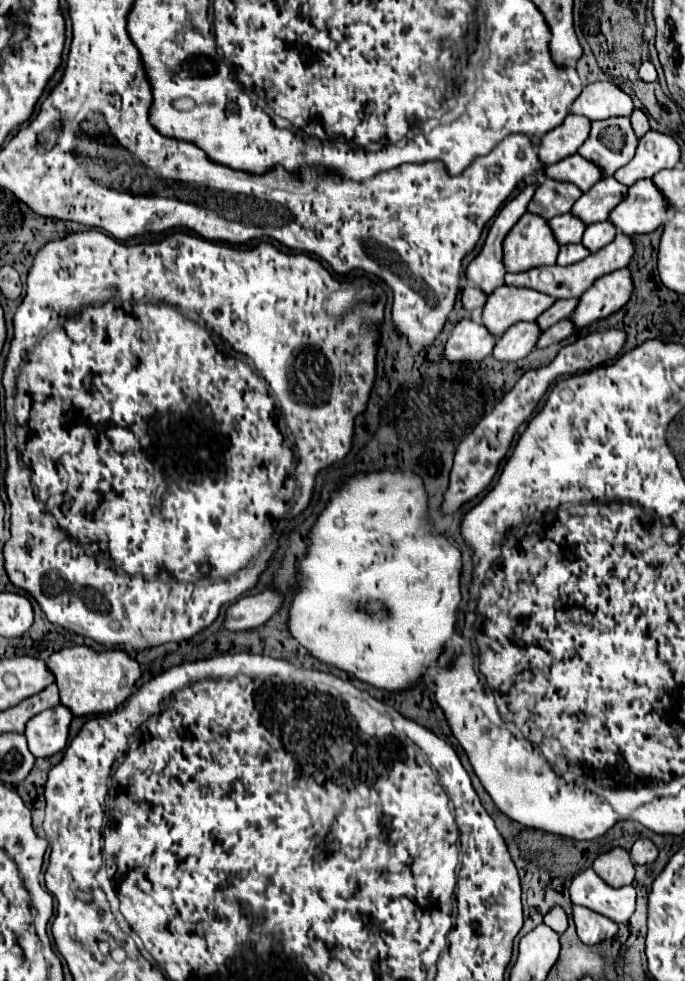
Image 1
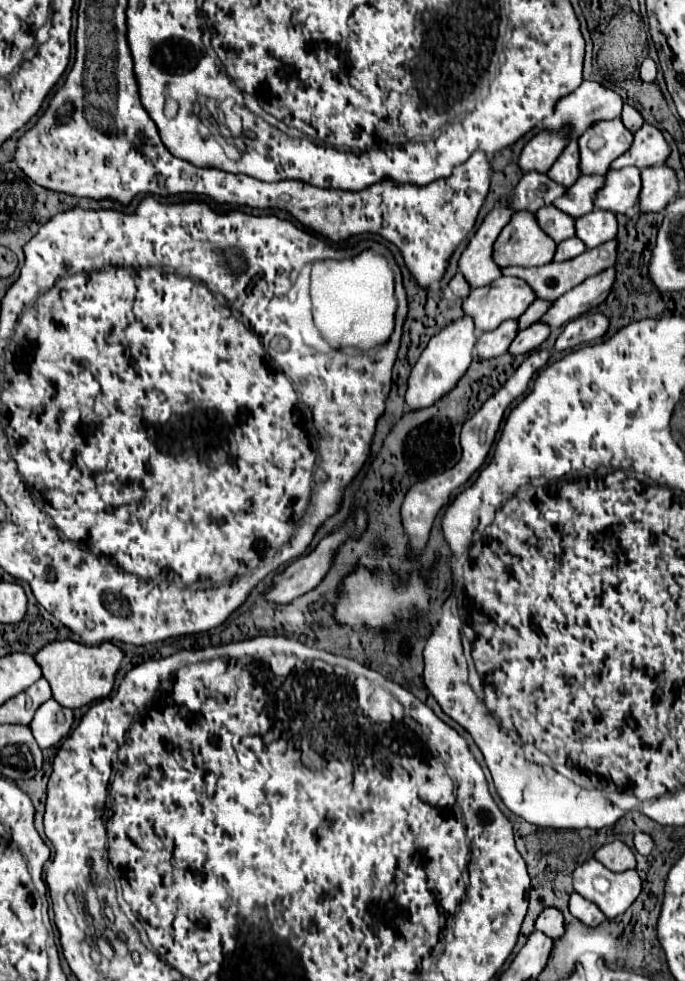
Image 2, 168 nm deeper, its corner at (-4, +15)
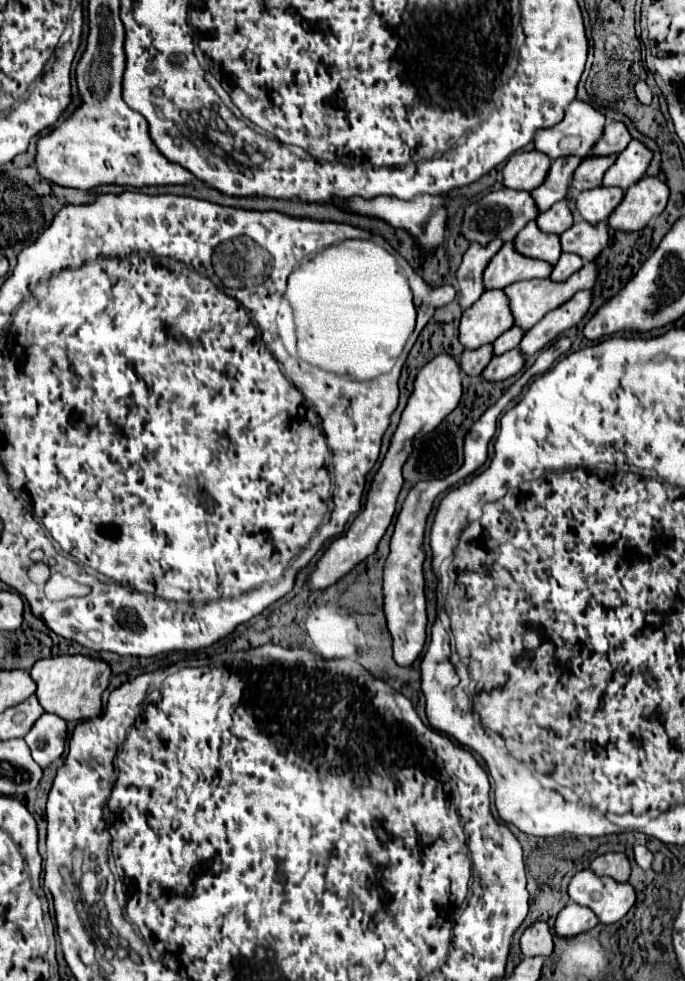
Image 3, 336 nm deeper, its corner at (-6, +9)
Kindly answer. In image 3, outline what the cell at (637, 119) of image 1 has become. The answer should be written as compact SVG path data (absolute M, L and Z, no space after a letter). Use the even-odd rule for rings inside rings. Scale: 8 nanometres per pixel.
M610 121L610 123L604 125L604 135L600 137L600 141L582 159L586 159L586 157L606 157L606 155L620 153L620 151L626 149L626 145L630 143L630 139L632 137L630 137L628 129L624 127L624 123Z

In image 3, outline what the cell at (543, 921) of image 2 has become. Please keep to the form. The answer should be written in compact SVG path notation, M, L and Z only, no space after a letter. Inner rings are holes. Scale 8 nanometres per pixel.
M544 921L532 923L524 933L520 941L520 949L524 957L548 957L554 949L550 927Z

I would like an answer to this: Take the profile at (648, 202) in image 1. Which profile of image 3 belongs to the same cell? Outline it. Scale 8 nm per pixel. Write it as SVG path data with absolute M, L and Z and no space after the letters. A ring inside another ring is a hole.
M596 187L590 191L582 191L576 197L576 211L582 215L584 221L596 225L600 221L606 221L610 211L616 209L620 203L624 191L618 187Z

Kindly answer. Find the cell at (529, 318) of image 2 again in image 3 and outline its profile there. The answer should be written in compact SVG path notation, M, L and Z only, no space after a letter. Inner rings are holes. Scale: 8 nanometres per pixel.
M512 327L512 329L508 329L506 333L502 333L502 335L492 343L494 355L502 355L504 351L516 349L518 343L520 343L520 339L522 339L522 335L524 335L524 331L518 329L518 327Z

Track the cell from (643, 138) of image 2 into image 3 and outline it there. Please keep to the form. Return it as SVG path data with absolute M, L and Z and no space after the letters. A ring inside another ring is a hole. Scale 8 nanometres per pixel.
M630 141L628 147L616 157L612 167L606 171L602 185L628 189L646 173L650 159L650 149L646 149L640 141Z

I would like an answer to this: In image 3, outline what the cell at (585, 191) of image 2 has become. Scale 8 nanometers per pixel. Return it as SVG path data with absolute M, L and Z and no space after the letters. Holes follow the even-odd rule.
M566 199L554 203L552 209L538 215L536 225L540 225L540 231L546 231L548 235L560 235L572 225L572 211Z

